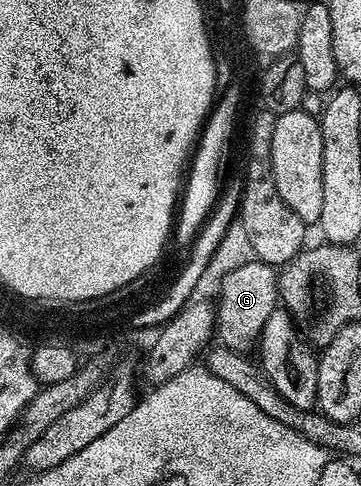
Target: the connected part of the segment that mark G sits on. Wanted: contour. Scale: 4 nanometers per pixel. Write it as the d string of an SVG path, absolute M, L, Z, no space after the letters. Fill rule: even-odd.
M251 260L236 266L220 282L220 295L214 298L216 311L215 337L219 345L239 354L248 354L259 343L260 333L270 320L270 312L278 309L278 274L265 262Z

